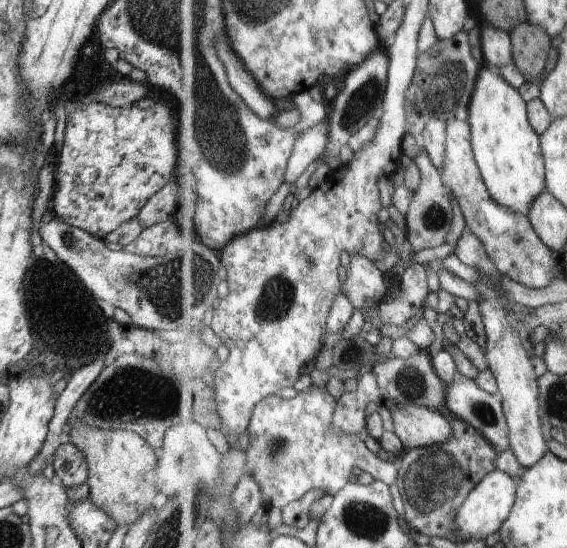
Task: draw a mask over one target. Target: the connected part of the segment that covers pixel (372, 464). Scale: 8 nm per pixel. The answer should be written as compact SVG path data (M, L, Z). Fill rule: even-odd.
M325 387L317 391L302 391L298 396L284 399L282 395L270 396L256 408L249 429L251 443L248 449L249 469L256 474L257 480L263 485L266 507L282 506L286 508L293 501L307 495L311 489L326 488L334 497L350 483L354 469L359 467L372 474L375 479L384 480L390 485L398 485L401 467L392 461L382 459L366 445L359 436L336 434L334 431L335 413L340 399L330 395Z

